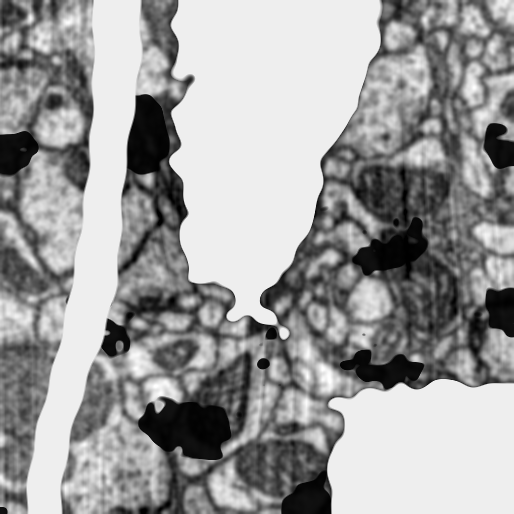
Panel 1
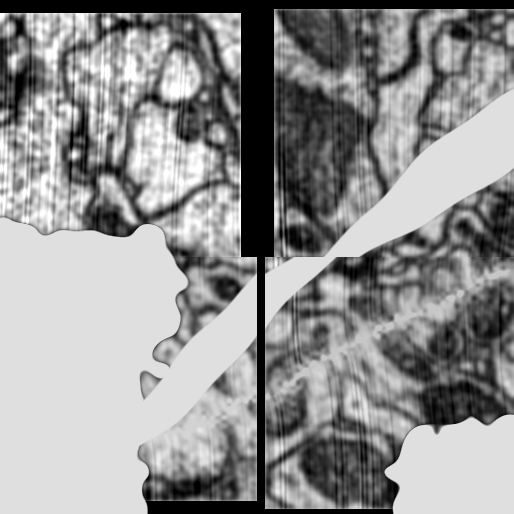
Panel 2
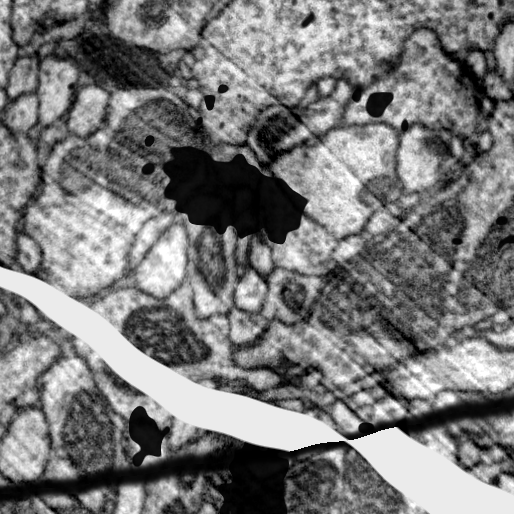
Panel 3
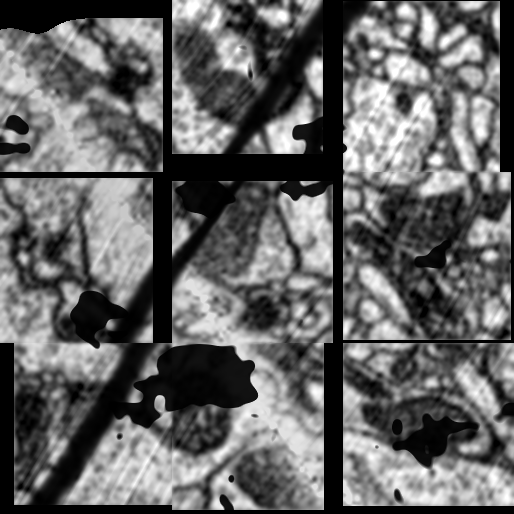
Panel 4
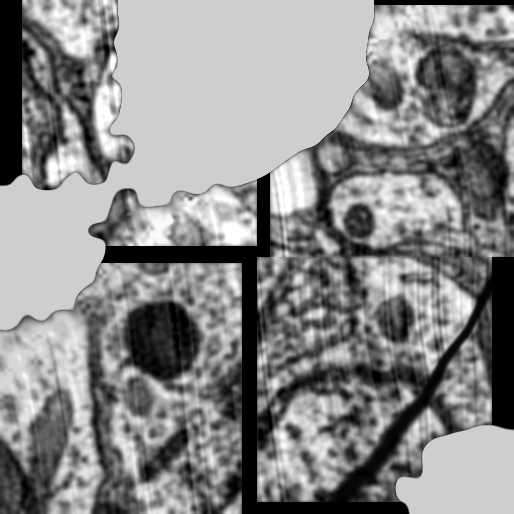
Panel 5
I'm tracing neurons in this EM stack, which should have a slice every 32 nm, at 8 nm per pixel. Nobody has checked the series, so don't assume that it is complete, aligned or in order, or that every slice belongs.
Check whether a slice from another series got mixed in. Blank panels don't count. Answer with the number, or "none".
5

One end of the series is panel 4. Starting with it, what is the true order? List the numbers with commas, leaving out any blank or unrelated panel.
4, 2, 1, 3

